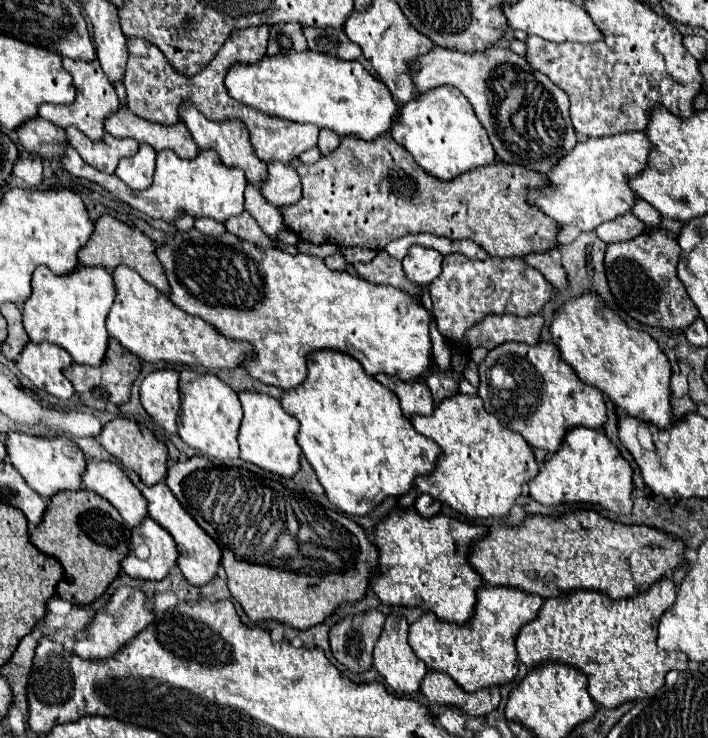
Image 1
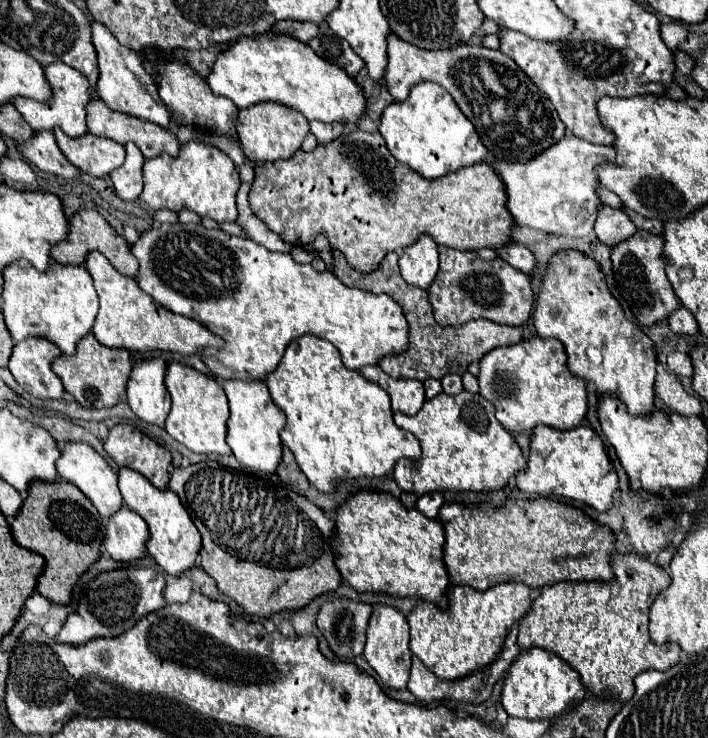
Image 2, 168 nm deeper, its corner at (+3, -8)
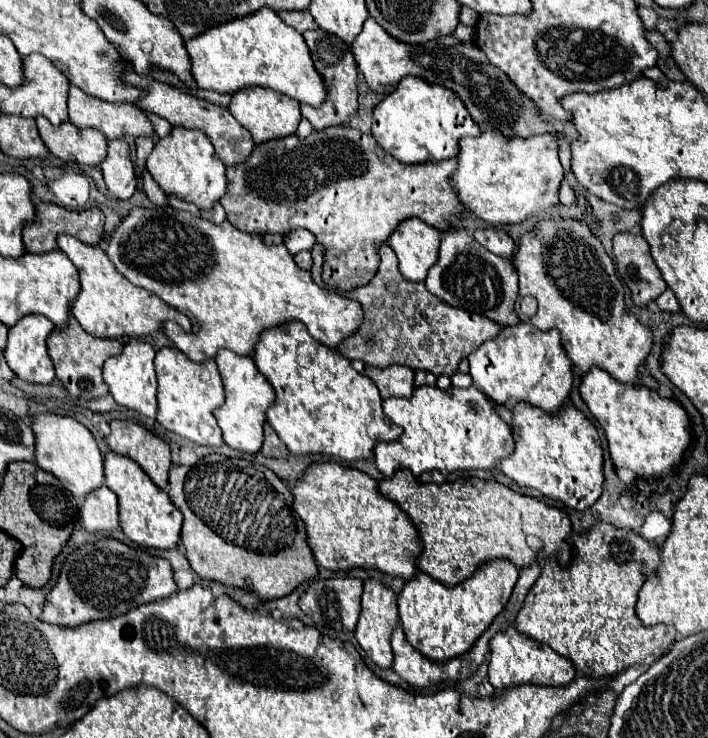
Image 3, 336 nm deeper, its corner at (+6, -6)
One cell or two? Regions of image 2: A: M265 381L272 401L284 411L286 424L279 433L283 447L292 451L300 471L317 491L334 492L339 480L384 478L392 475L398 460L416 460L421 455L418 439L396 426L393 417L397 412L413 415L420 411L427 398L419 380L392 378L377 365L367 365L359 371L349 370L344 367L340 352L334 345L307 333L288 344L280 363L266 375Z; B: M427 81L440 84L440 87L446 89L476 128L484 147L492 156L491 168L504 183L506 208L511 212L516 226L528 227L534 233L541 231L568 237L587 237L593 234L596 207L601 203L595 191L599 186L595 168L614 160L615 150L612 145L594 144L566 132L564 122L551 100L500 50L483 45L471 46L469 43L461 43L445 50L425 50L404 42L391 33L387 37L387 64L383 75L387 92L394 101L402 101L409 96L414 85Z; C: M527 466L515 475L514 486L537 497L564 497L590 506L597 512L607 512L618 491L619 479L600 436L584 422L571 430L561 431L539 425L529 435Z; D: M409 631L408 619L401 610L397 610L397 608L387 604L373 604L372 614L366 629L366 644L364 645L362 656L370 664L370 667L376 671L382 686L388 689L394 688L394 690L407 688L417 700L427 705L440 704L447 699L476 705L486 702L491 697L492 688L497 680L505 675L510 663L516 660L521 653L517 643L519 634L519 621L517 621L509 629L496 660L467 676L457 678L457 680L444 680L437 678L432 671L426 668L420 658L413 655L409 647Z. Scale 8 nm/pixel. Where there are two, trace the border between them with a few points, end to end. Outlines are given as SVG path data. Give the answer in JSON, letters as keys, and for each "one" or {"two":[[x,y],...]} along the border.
{"A":{"two":[[359,371],[360,374],[377,383],[387,393],[393,412]]},"B":{"two":[[566,132],[557,141],[530,159],[512,161],[498,157],[492,158]]},"C":"one","D":{"two":[[413,655],[405,684],[406,687]]}}

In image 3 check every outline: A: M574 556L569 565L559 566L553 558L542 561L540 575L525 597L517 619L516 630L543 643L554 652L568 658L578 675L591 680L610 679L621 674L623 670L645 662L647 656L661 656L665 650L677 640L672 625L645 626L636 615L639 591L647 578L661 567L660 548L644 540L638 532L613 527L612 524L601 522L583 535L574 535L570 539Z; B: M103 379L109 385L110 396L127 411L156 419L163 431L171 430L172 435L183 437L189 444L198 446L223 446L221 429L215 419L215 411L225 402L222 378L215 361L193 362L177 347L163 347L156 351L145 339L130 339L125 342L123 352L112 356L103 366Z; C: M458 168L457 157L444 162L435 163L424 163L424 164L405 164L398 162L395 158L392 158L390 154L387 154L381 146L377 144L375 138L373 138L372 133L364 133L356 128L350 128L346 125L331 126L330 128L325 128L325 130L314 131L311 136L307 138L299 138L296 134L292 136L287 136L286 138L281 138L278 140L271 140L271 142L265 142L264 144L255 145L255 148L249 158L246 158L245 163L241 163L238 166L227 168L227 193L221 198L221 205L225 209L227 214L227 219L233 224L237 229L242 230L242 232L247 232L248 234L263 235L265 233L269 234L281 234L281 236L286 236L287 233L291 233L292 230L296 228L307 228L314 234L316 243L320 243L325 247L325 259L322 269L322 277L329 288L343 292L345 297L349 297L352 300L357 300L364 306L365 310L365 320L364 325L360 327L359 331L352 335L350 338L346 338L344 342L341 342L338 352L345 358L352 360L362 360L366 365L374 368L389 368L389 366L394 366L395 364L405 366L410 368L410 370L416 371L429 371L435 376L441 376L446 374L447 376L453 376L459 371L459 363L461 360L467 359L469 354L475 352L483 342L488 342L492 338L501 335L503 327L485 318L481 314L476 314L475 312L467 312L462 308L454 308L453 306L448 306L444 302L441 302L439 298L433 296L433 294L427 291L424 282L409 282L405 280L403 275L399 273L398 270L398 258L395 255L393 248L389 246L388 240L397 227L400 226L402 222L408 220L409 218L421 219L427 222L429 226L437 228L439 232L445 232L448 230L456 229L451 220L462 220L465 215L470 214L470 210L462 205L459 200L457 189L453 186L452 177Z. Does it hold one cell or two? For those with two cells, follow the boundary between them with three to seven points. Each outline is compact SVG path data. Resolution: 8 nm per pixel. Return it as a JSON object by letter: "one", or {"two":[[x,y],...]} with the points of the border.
{"A":"one","B":{"two":[[156,351],[153,361],[157,381],[156,402],[158,408],[156,418]]},"C":{"two":[[387,243],[378,249],[380,262],[370,280],[362,286],[343,292]]}}

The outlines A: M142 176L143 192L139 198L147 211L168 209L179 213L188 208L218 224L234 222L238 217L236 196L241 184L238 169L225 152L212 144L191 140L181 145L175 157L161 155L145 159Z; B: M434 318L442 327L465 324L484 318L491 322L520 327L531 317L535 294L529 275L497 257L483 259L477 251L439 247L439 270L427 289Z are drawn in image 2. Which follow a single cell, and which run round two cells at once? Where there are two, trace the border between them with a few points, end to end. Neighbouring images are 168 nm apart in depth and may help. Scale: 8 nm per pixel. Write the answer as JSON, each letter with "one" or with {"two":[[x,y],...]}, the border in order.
{"A":"one","B":"one"}

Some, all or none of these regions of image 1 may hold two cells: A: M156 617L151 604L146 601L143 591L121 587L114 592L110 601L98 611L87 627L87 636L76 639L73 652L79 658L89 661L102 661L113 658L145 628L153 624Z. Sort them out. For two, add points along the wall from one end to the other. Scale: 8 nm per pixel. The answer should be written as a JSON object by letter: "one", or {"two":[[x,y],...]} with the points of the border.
{"A":"one"}

